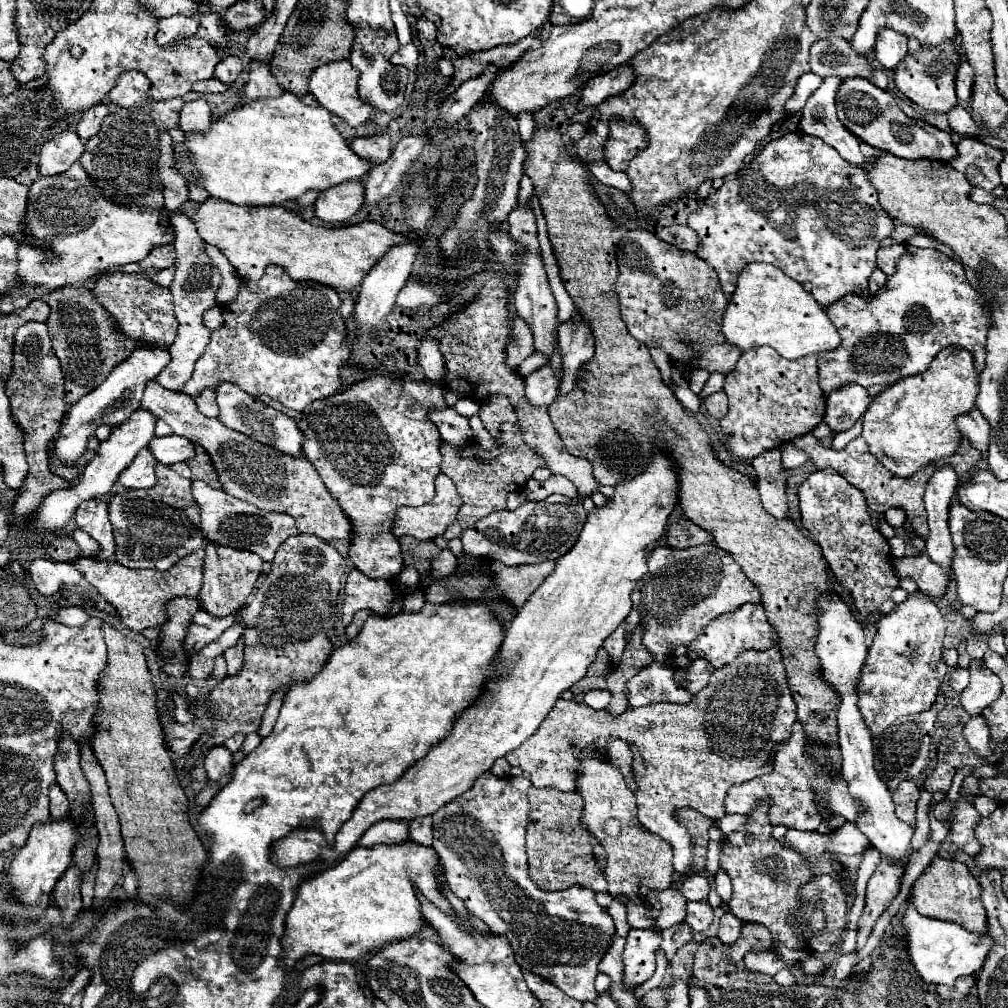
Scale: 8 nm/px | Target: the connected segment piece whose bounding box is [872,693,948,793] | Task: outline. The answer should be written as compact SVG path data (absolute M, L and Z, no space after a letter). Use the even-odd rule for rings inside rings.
M938 693L938 701L930 709L926 709L924 713L908 715L902 721L896 721L894 725L890 725L884 733L880 733L880 737L872 737L874 753L878 753L878 757L876 757L876 771L886 781L890 793L894 793L898 789L900 781L914 779L914 777L918 777L926 769L926 765L930 761L930 751L932 751L930 745L932 745L934 733L936 733L938 713L944 711L946 701L948 701L948 697L944 693Z

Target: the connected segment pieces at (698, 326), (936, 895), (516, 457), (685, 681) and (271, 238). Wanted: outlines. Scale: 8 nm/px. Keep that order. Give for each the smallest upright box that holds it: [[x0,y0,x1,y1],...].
[[616,229,742,377],[912,857,988,935],[440,423,542,539],[674,659,712,693],[180,197,410,293]]

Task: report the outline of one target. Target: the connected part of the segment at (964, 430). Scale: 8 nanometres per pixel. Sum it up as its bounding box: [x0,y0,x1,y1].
[956,407,990,453]

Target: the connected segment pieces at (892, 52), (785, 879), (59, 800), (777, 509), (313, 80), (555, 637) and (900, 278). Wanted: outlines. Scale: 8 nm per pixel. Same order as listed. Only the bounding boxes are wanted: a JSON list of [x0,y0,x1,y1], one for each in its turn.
[[874,29,906,69],[720,803,812,975],[50,783,70,819],[752,449,788,517],[310,61,372,127],[272,453,678,867],[818,245,992,395]]

